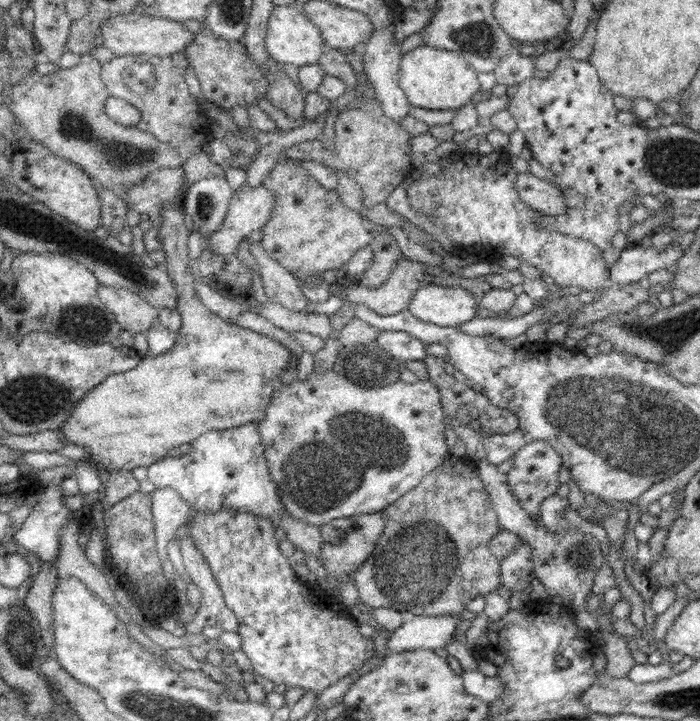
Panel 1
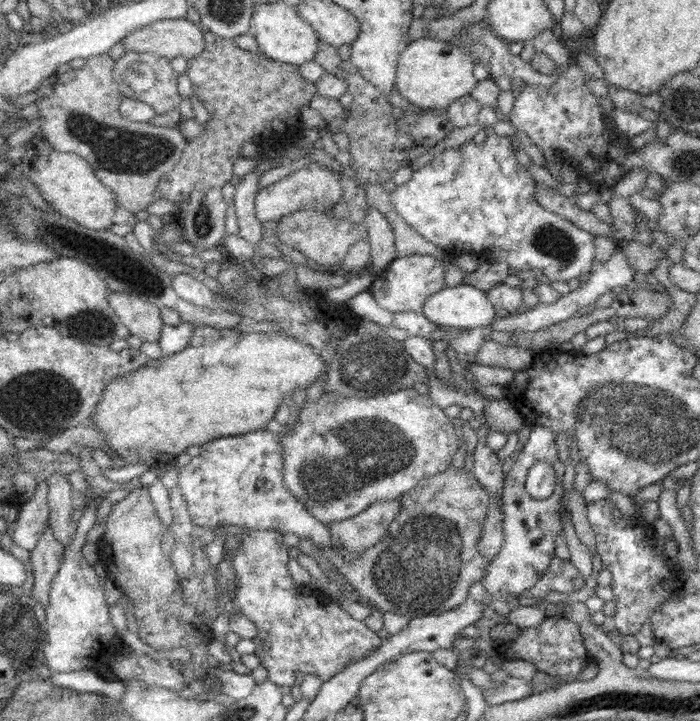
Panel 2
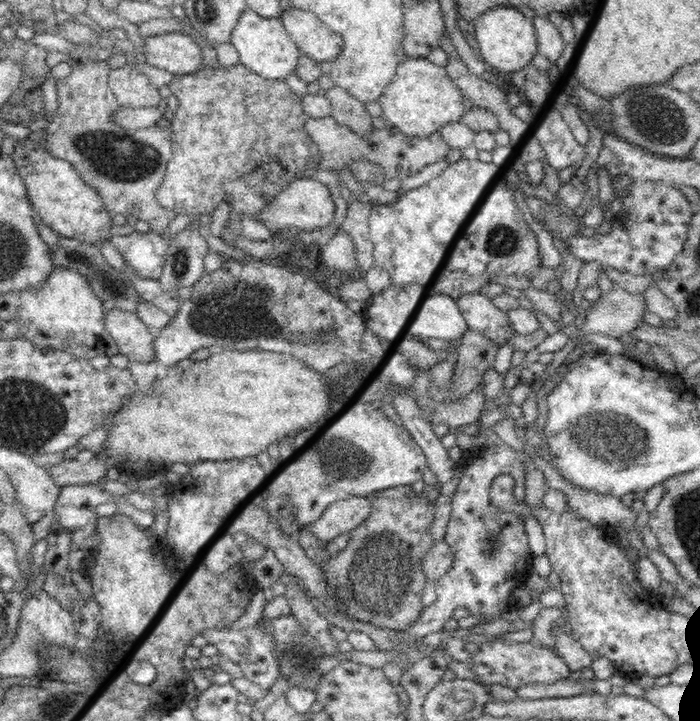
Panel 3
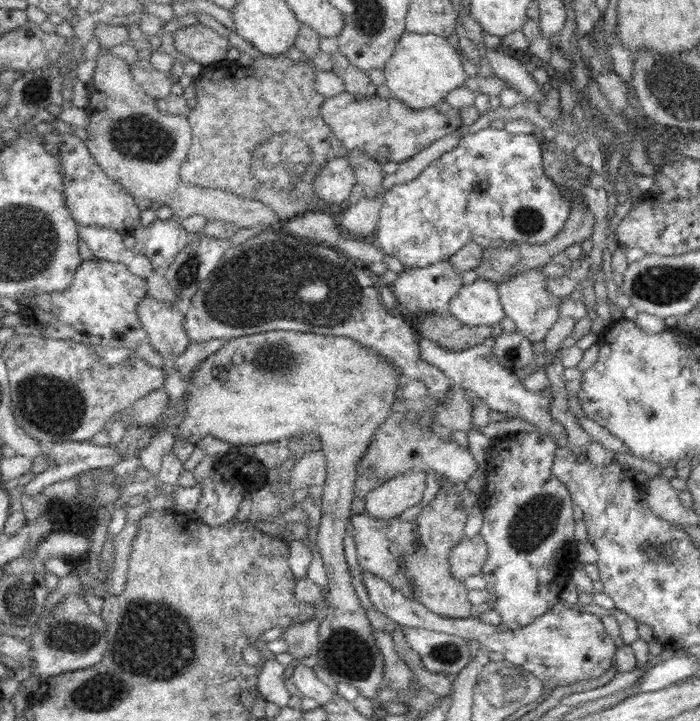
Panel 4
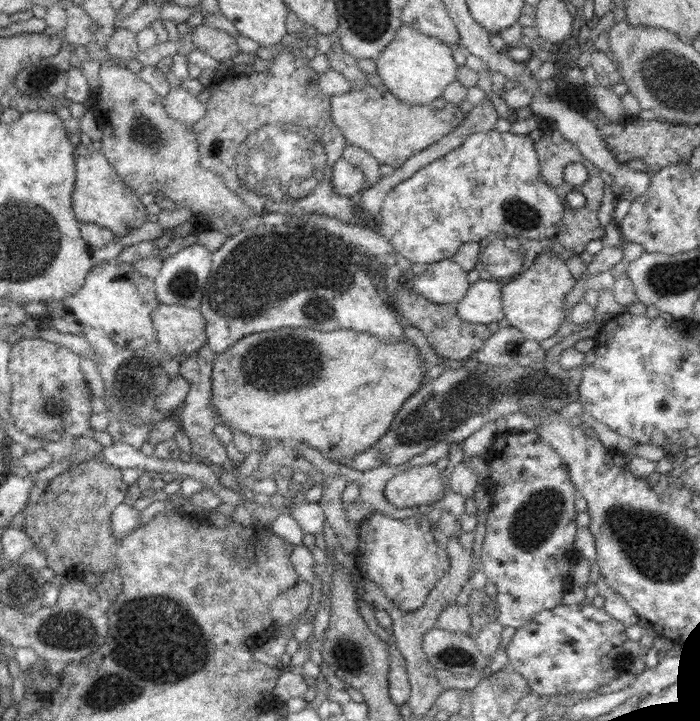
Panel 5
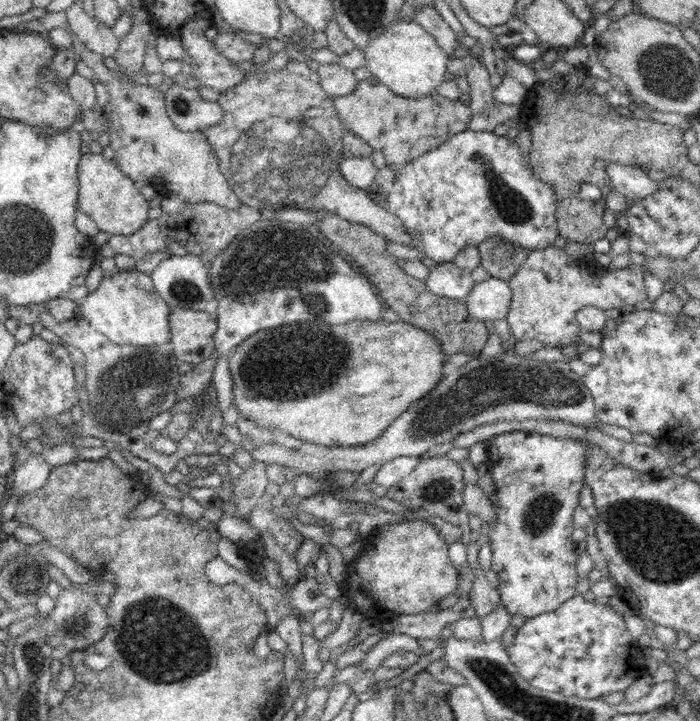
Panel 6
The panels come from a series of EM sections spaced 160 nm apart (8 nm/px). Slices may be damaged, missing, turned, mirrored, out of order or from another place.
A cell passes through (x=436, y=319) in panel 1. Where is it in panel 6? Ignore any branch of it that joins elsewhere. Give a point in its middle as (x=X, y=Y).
(x=489, y=300)

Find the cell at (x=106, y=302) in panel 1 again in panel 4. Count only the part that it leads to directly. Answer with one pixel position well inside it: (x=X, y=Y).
(x=163, y=321)

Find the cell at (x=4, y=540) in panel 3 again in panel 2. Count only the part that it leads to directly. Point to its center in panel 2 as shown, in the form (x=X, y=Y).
(x=34, y=515)

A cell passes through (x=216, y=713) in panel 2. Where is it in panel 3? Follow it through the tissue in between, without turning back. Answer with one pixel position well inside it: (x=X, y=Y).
(x=217, y=707)

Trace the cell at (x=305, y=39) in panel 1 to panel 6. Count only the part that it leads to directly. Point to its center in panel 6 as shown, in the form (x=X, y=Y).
(x=243, y=1)

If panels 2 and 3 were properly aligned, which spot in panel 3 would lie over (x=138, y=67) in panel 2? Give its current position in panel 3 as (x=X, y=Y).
(x=124, y=77)

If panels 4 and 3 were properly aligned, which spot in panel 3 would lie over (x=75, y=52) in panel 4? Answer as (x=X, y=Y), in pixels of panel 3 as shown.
(x=61, y=59)

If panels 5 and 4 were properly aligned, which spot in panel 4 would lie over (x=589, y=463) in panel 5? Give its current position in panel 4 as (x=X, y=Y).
(x=589, y=463)

